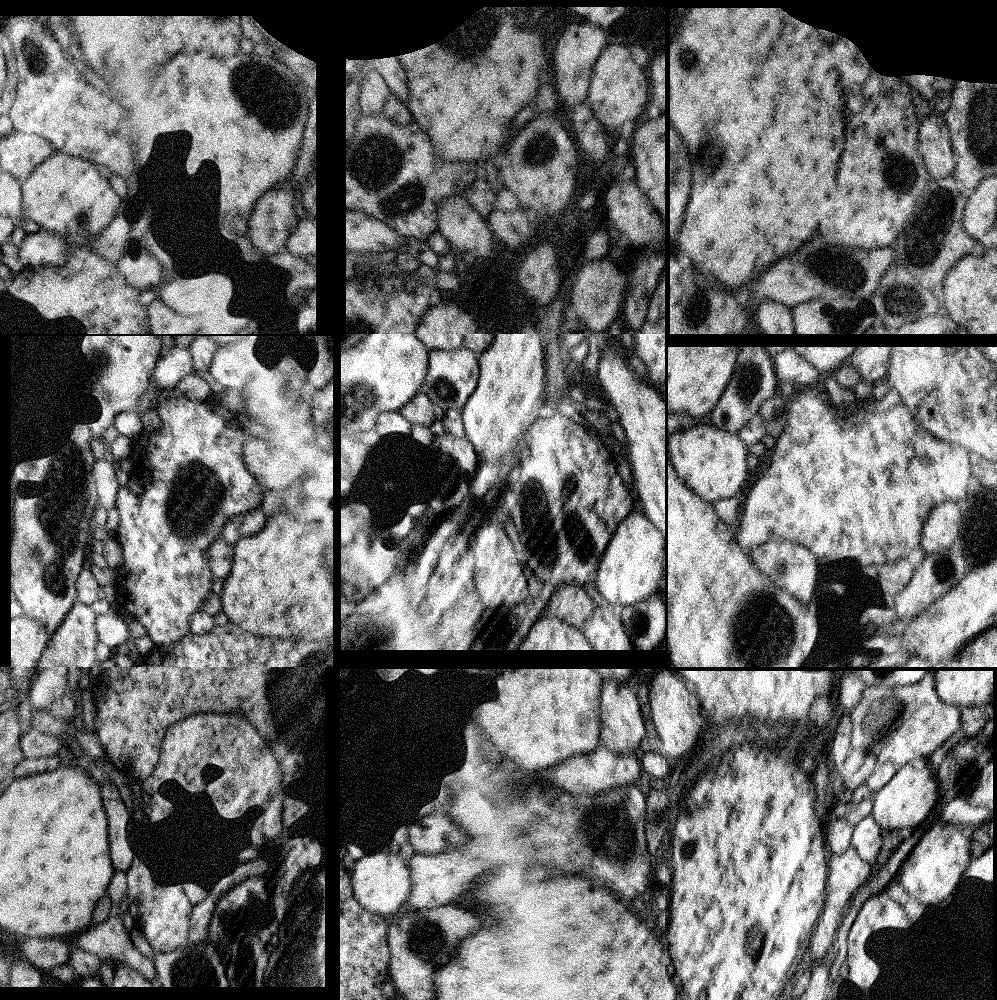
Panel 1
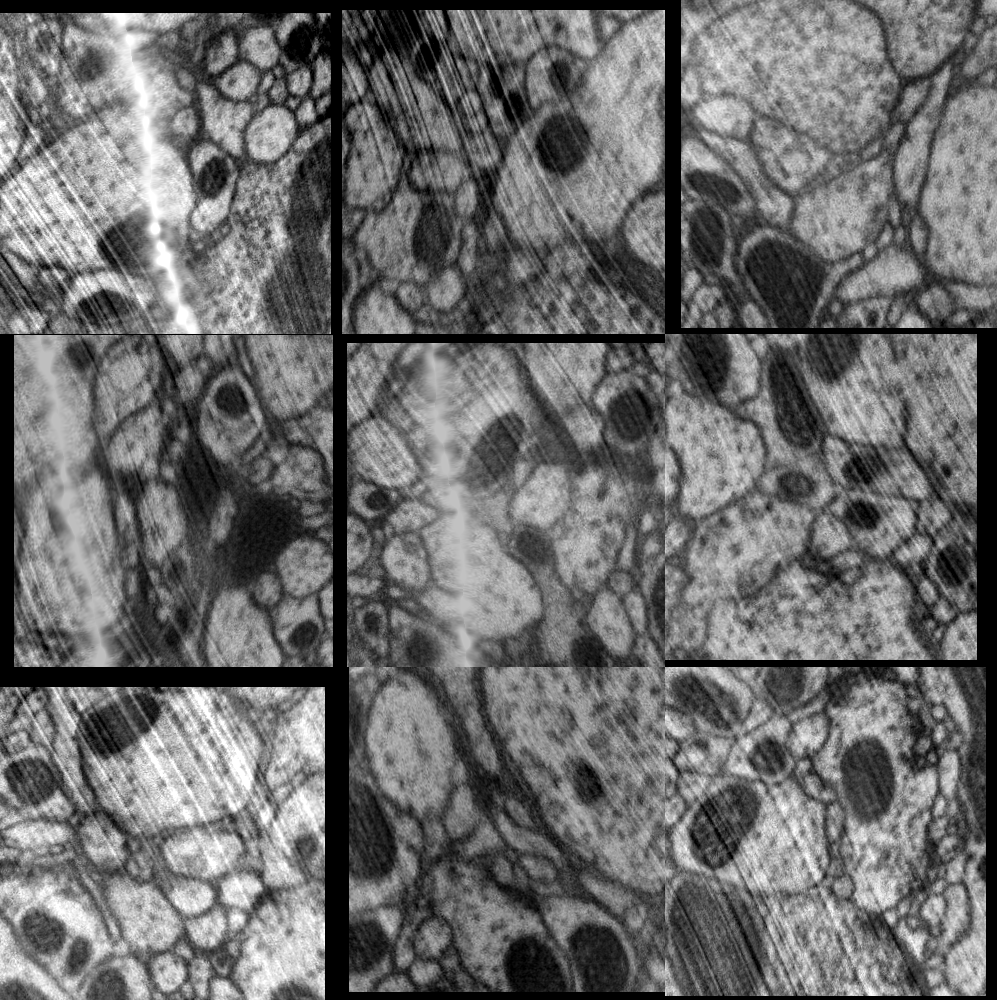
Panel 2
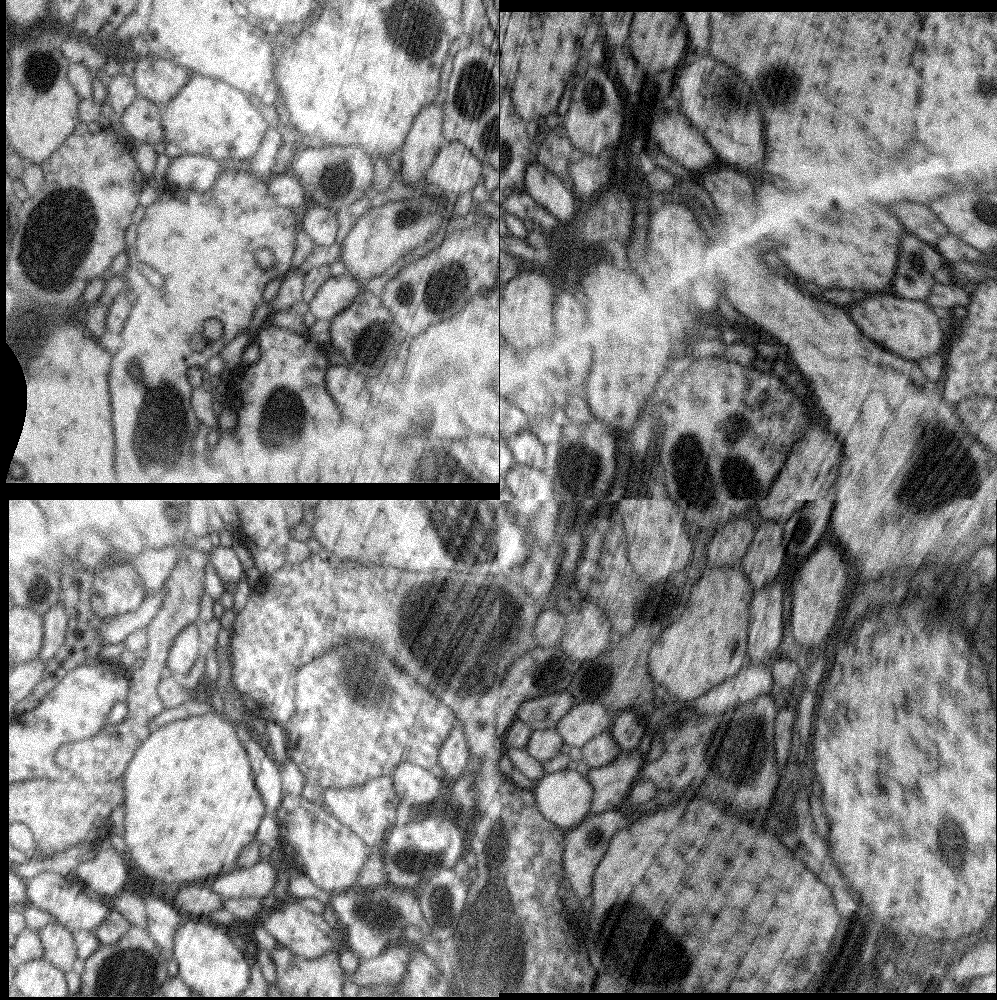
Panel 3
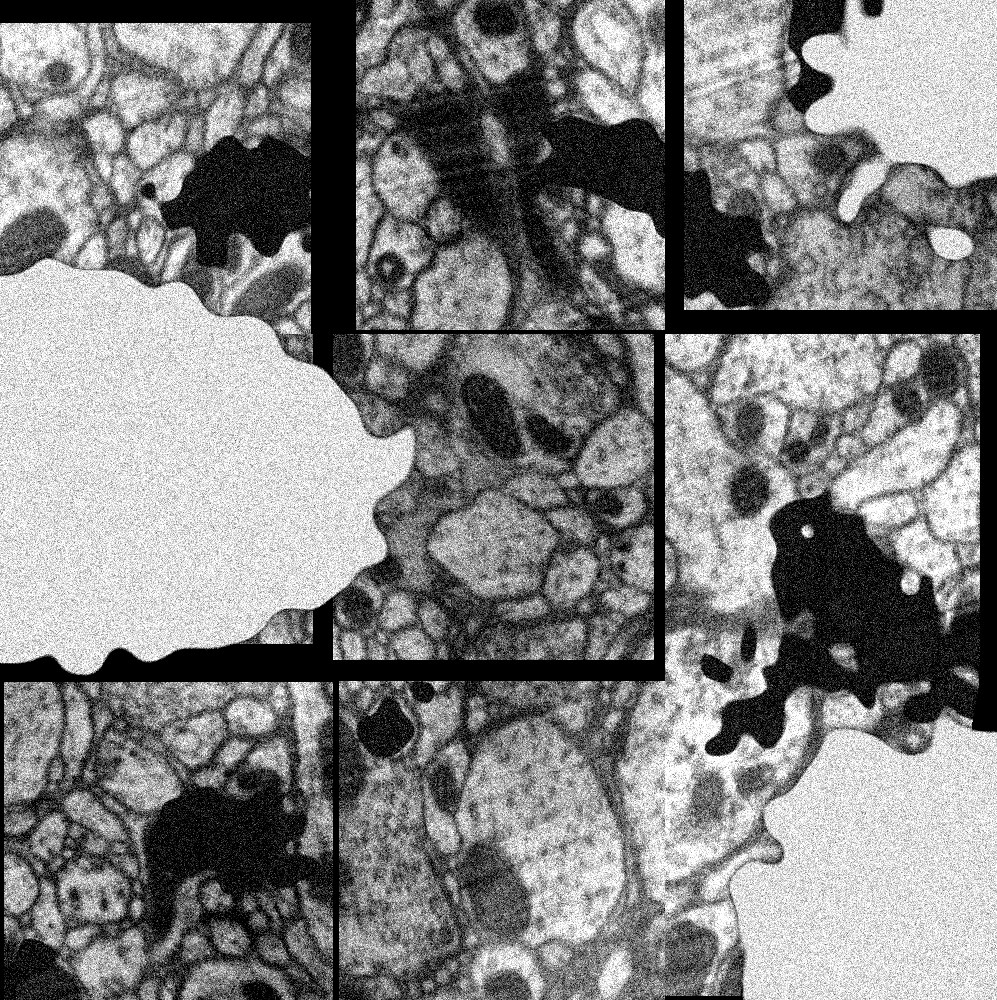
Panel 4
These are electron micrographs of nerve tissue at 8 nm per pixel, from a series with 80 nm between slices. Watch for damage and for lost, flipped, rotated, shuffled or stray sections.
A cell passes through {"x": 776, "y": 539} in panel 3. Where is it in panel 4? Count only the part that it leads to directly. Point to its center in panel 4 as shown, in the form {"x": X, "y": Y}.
{"x": 575, "y": 525}

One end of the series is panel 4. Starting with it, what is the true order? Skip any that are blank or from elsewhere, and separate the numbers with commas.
4, 2, 1, 3

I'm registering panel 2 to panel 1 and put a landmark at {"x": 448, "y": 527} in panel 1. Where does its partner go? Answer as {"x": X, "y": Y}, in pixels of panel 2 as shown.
{"x": 610, "y": 467}

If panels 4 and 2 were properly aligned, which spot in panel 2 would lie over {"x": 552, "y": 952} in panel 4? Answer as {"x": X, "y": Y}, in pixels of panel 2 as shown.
{"x": 68, "y": 277}

